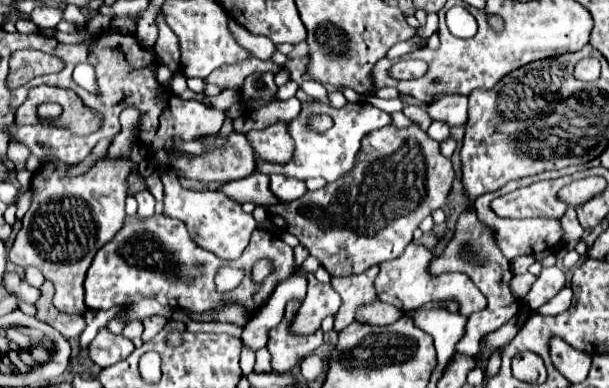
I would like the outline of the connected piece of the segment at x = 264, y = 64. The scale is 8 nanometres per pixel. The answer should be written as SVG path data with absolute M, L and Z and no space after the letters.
M248 57L248 61L242 61L238 65L228 65L228 67L222 67L222 69L216 69L210 77L208 77L208 83L216 83L216 85L222 85L224 89L240 89L244 79L256 71L272 71L272 73L278 73L280 67L270 63L270 61L262 61L262 59L256 59L256 57Z

